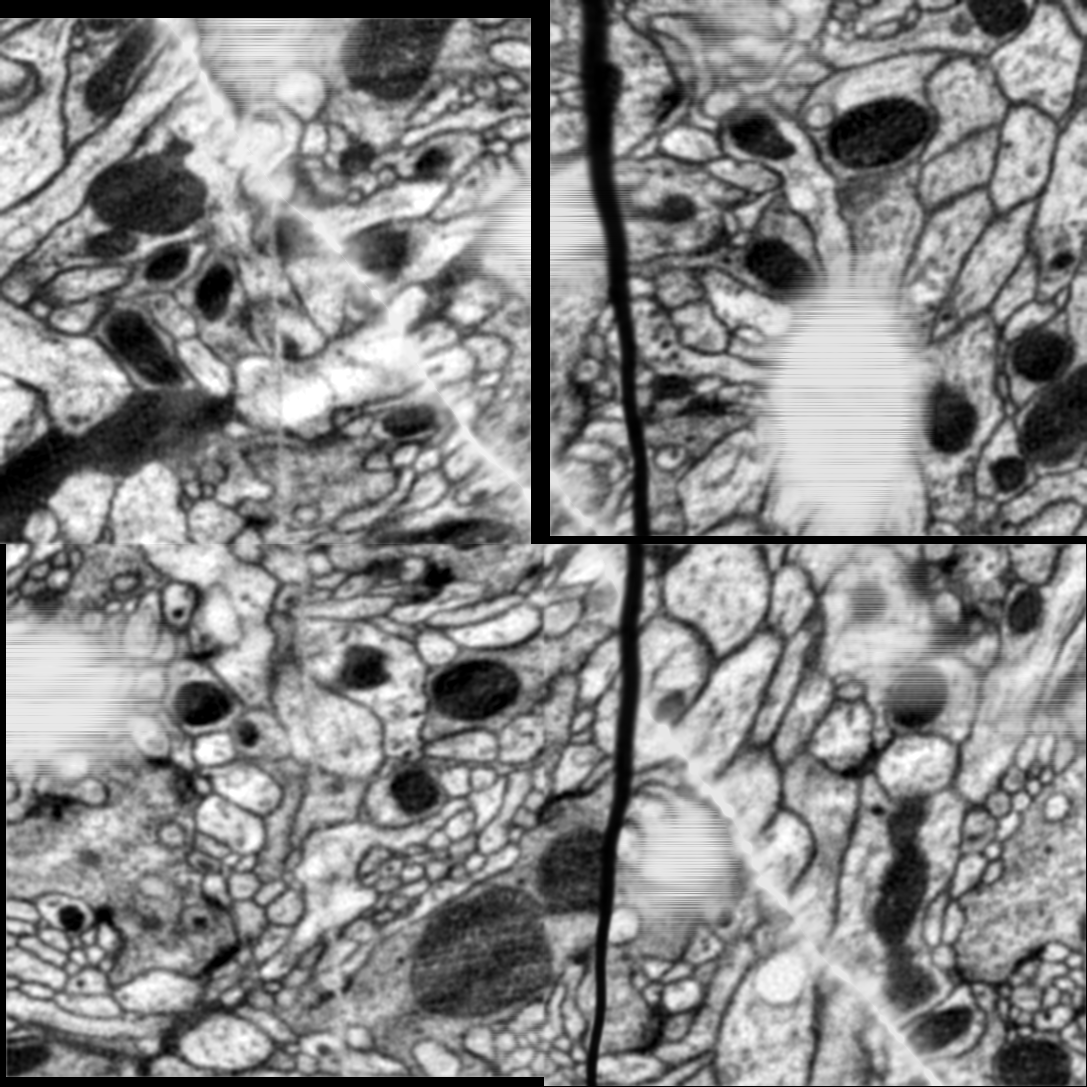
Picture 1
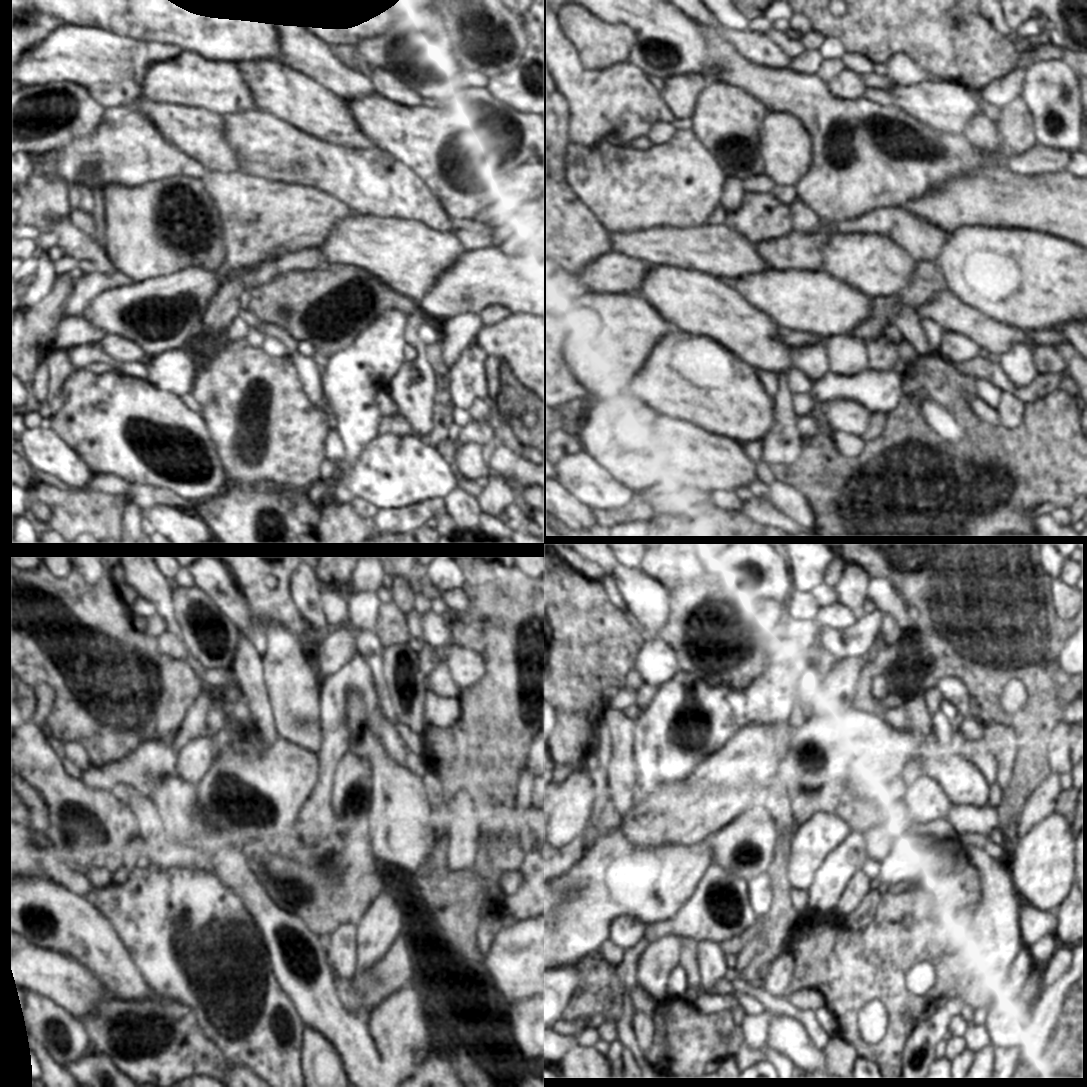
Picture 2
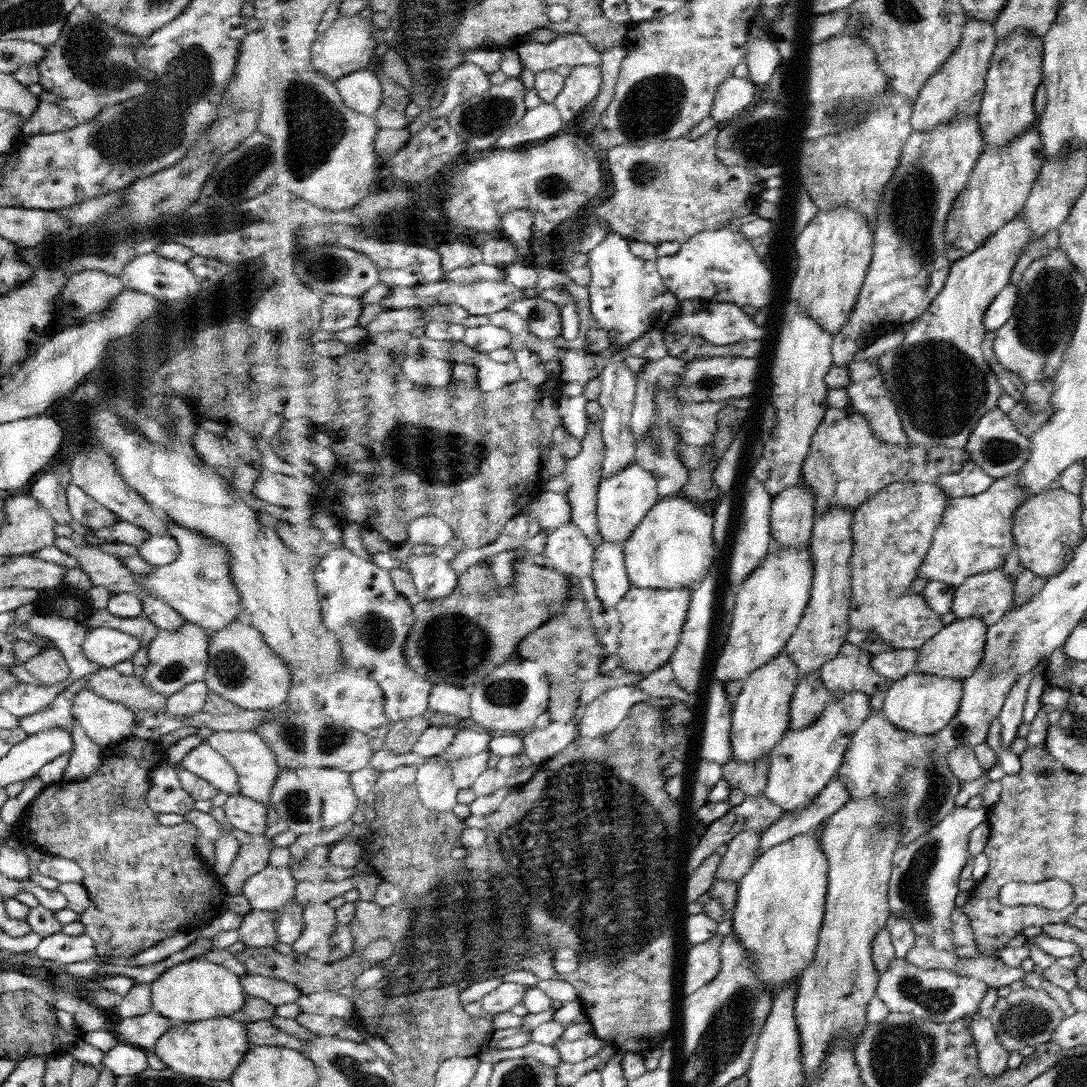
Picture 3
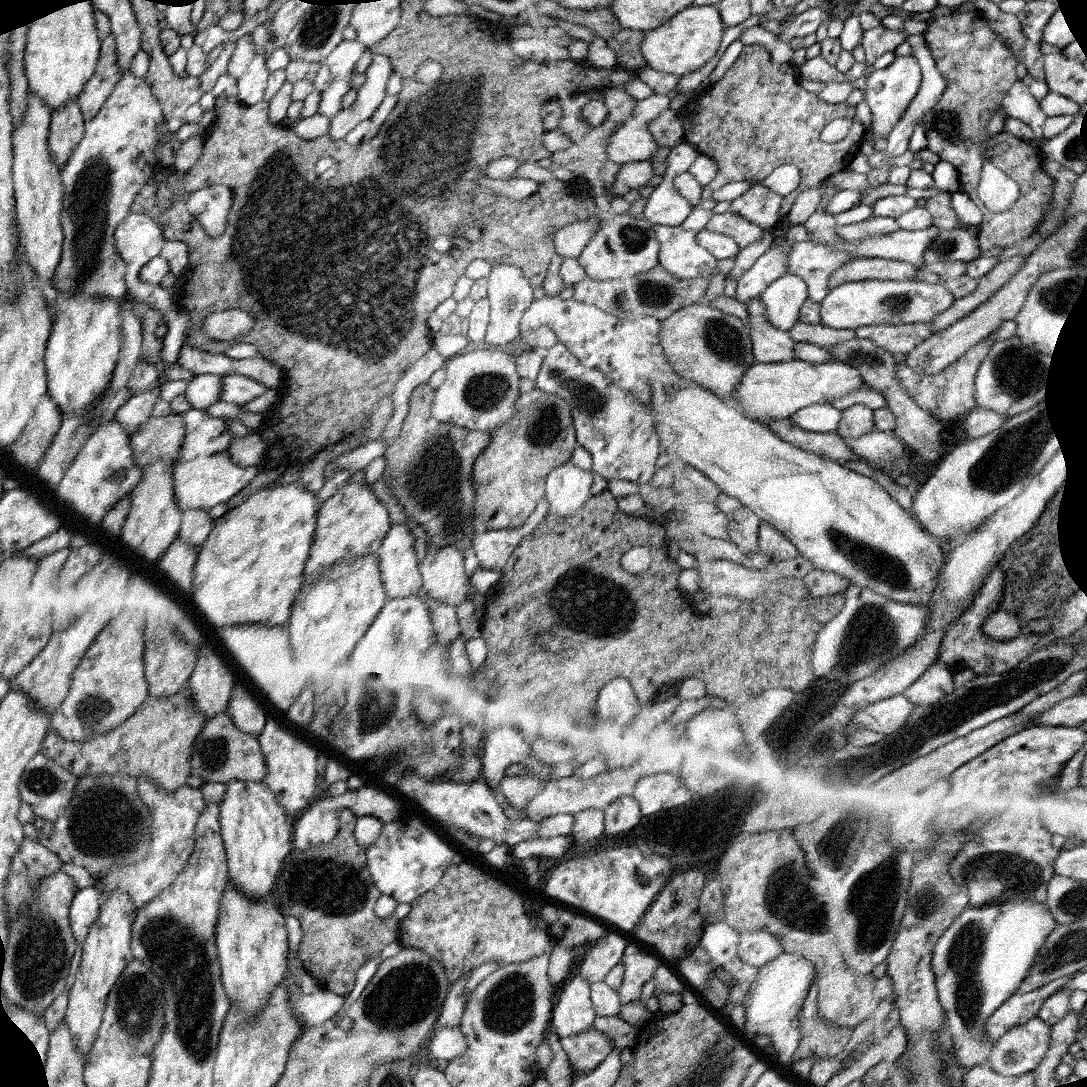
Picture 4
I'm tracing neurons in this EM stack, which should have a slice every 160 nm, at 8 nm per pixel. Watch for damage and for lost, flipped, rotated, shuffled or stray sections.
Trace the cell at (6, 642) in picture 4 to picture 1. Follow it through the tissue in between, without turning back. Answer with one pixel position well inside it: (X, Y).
(984, 650)

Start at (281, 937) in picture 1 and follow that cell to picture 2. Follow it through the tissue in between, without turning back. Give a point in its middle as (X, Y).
(968, 819)

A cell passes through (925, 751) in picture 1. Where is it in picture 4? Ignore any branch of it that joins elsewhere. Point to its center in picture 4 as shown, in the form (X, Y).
(23, 515)

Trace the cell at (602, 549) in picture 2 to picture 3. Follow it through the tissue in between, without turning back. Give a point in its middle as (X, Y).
(553, 510)

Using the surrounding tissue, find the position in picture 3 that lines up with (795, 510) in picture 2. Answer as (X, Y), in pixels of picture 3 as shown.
(583, 730)

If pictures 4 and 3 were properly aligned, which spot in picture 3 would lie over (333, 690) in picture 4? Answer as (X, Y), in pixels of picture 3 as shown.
(704, 462)

